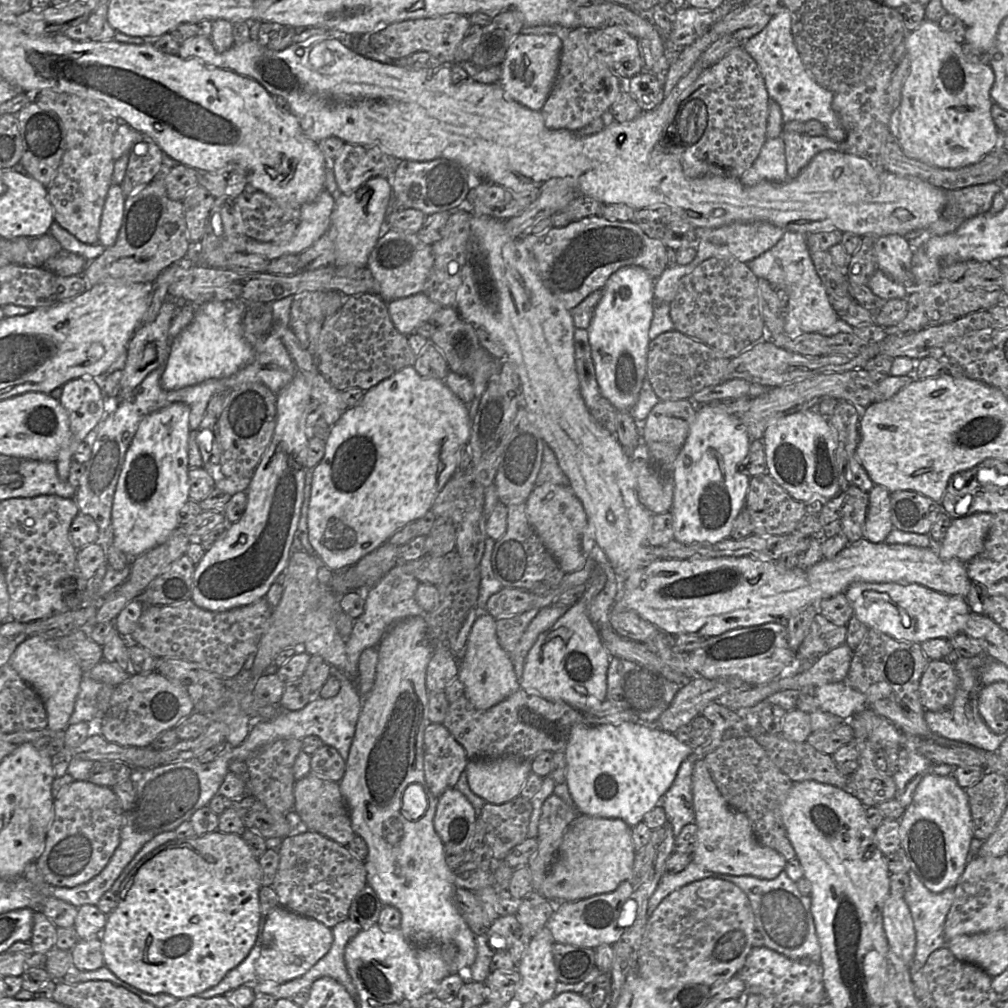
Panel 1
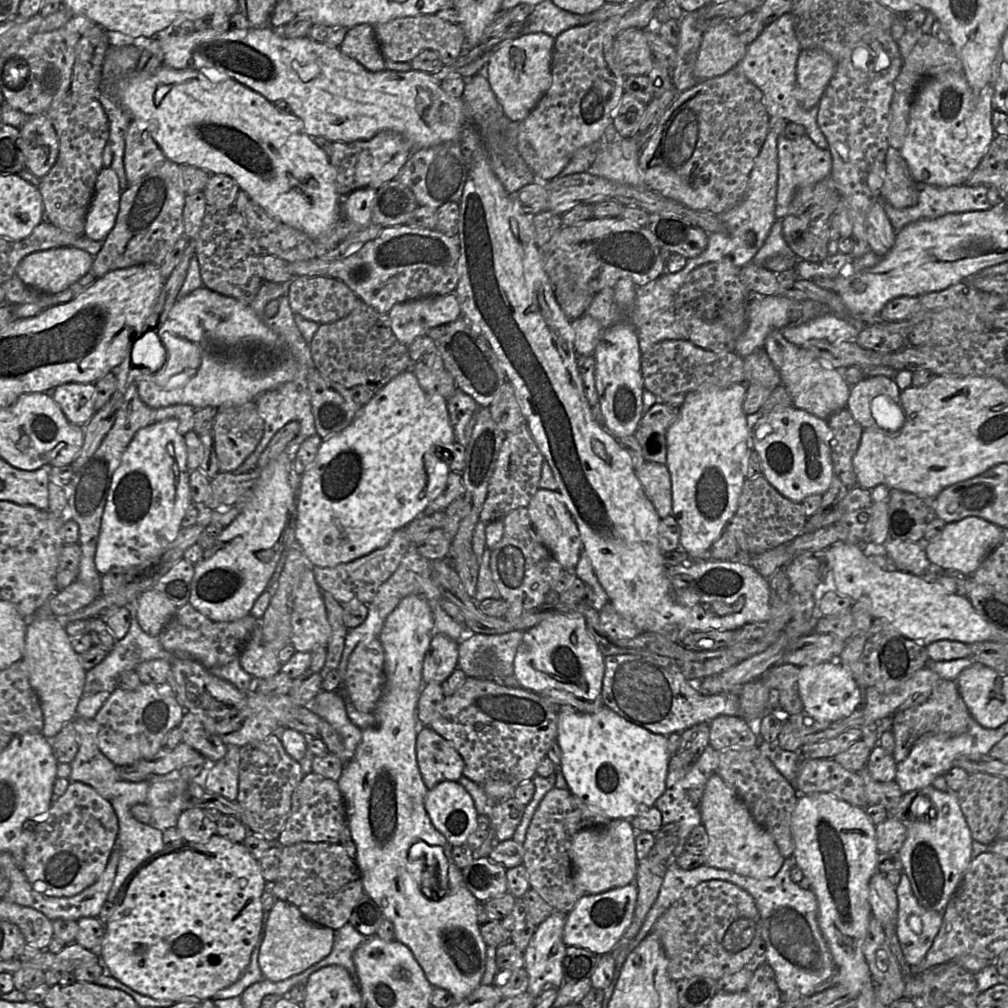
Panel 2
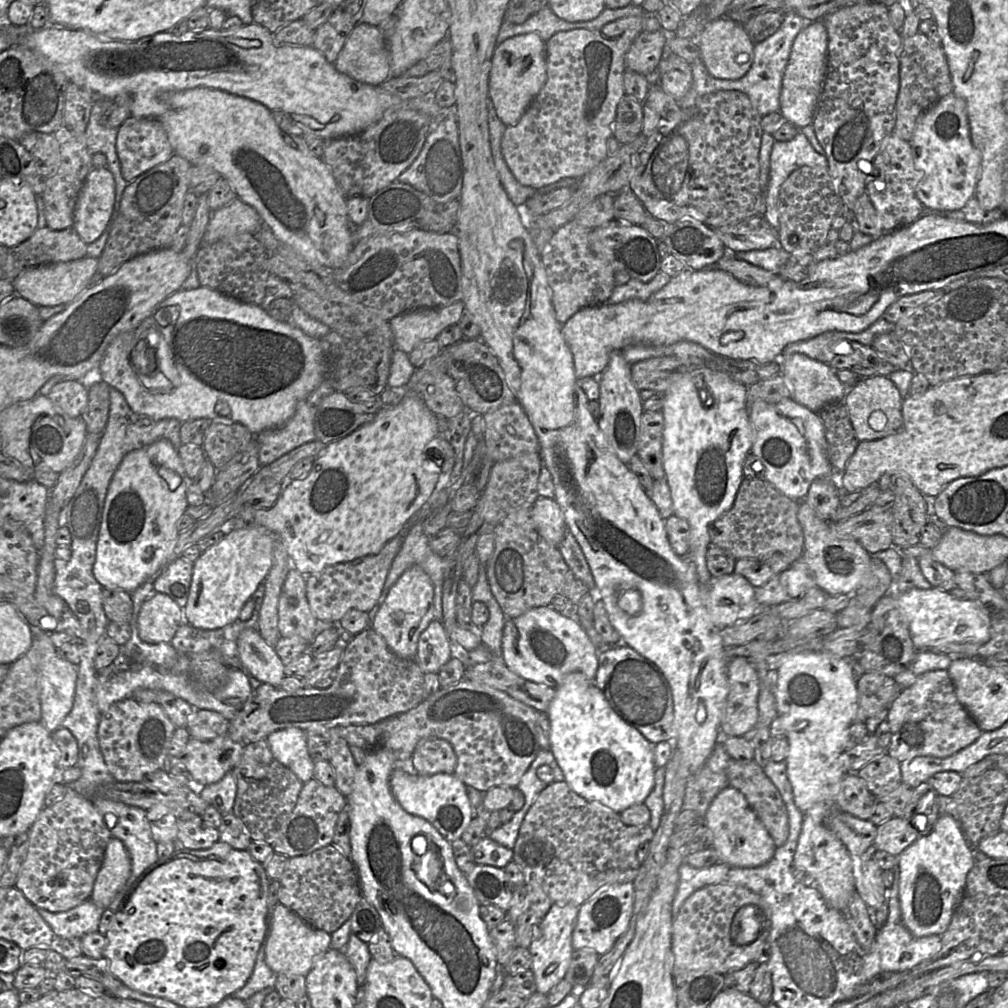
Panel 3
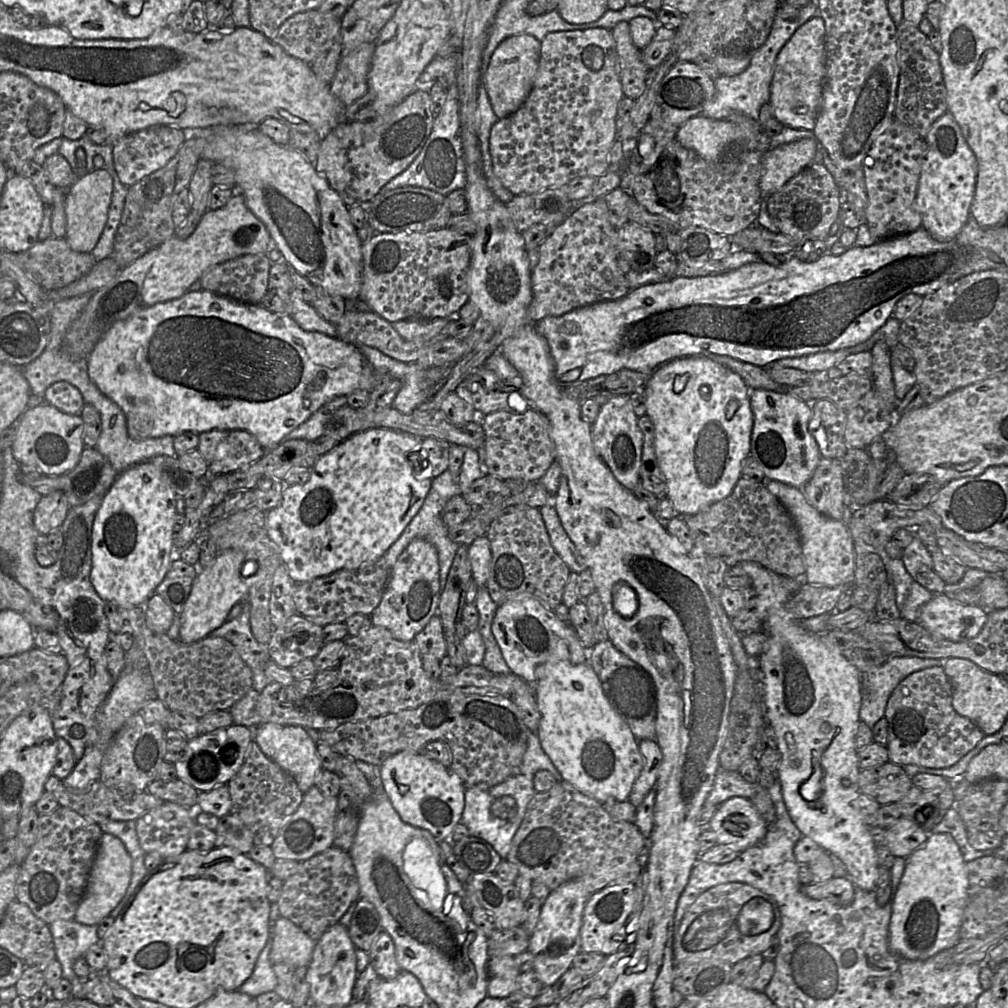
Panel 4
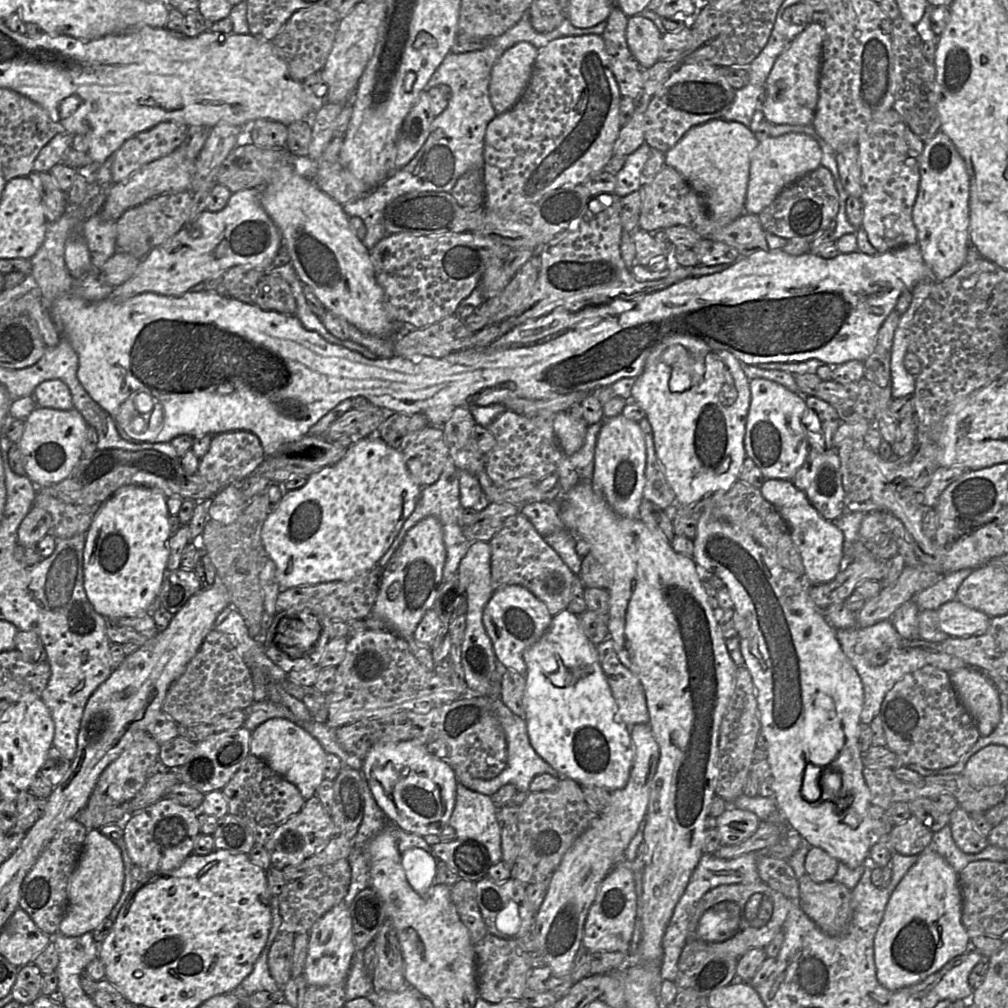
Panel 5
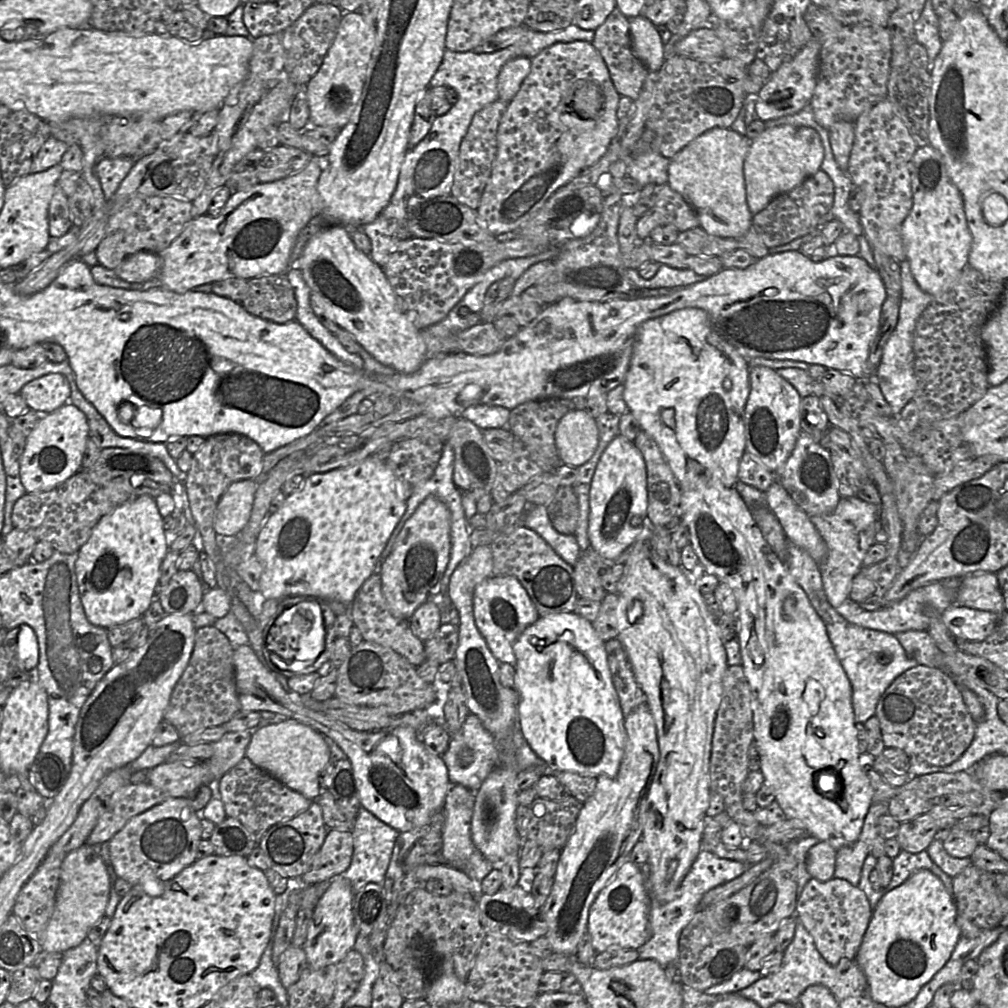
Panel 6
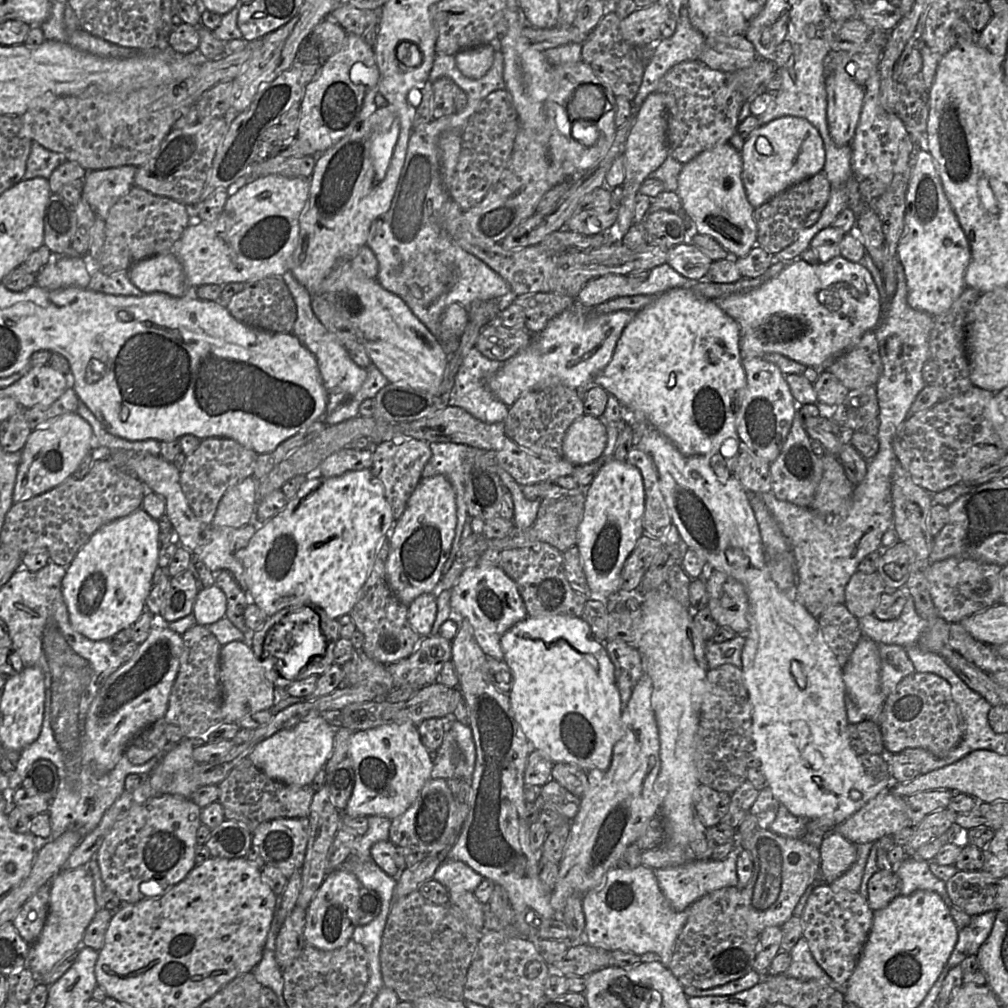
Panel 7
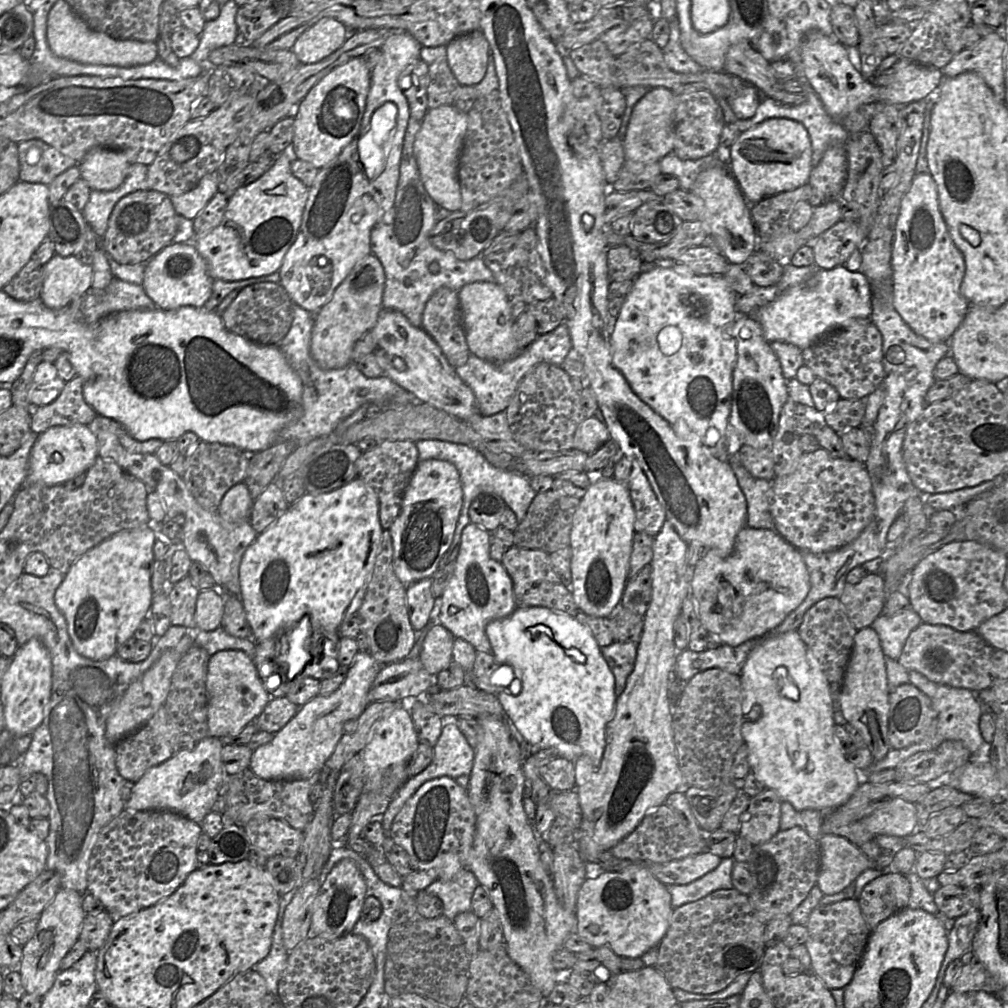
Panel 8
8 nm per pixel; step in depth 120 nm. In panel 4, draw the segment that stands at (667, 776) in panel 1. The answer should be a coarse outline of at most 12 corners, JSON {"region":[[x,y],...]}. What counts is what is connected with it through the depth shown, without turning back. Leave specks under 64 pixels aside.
{"region":[[590,663],[536,667],[537,735],[563,779],[628,800],[639,740]]}

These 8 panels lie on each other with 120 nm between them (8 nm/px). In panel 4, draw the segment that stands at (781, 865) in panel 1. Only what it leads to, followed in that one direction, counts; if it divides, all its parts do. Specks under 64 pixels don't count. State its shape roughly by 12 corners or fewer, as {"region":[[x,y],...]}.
{"region":[[752,801],[720,804],[711,819],[717,843],[743,850],[767,827]]}

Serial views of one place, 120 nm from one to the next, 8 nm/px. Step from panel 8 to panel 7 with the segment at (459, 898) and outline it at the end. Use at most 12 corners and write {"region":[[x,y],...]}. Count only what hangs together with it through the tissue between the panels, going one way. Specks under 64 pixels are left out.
{"region":[[445,860],[433,876],[451,892],[474,892],[483,877]]}

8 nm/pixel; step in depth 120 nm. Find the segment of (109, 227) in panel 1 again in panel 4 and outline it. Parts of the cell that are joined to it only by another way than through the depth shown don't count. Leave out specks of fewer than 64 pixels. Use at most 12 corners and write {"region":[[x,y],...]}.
{"region":[[104,168],[65,193],[66,241],[91,253],[108,218],[113,178]]}

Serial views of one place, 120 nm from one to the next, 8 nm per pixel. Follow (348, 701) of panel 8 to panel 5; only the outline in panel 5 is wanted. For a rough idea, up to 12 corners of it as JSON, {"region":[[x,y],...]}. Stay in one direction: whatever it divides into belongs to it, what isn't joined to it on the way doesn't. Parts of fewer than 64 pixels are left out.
{"region":[[273,718],[249,752],[305,800],[324,779],[326,751],[309,732]]}

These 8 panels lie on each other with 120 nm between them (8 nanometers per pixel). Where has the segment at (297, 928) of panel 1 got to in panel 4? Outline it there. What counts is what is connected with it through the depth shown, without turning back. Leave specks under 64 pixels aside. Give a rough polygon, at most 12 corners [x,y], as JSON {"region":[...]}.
{"region":[[289,919],[274,925],[269,959],[308,967],[316,941]]}

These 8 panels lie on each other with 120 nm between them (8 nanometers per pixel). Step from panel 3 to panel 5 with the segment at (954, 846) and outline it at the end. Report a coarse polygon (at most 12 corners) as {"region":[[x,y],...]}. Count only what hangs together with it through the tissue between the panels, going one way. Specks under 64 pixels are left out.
{"region":[[927,847],[875,934],[877,979],[917,984],[968,951],[958,873]]}

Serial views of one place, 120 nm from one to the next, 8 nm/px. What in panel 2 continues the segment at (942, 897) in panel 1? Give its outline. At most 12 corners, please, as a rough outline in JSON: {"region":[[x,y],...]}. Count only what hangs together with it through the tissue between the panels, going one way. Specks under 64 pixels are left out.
{"region":[[903,872],[896,935],[915,967],[931,948],[943,912],[923,907]]}

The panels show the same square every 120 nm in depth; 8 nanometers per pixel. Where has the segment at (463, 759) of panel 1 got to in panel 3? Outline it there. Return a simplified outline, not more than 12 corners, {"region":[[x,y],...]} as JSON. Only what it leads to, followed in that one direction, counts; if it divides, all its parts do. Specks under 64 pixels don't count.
{"region":[[425,738],[412,754],[420,775],[454,774],[457,756],[442,738]]}

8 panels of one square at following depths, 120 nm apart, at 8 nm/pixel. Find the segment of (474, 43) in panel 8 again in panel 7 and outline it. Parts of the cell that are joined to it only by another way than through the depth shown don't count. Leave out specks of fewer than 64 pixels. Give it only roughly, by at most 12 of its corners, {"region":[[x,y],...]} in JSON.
{"region":[[496,44],[457,52],[456,66],[467,78],[490,69]]}

